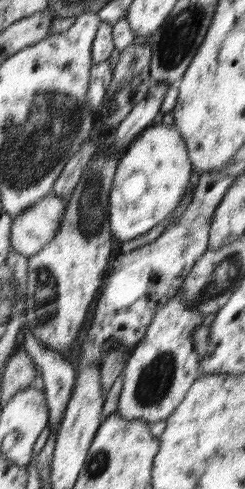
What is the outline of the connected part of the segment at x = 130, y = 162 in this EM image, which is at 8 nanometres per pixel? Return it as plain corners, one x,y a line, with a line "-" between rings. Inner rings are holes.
150,125
144,130
126,149
122,152
118,161
117,170
112,182
112,189
109,194
109,217
113,236
116,237
117,241
126,242
128,240
137,238
139,235
150,231
153,227
156,227
159,223
165,223
169,215
176,209
176,206
180,203
180,200
184,197
185,191
189,185
190,175
192,175
193,167
192,162
188,159
187,145
178,128
174,125

